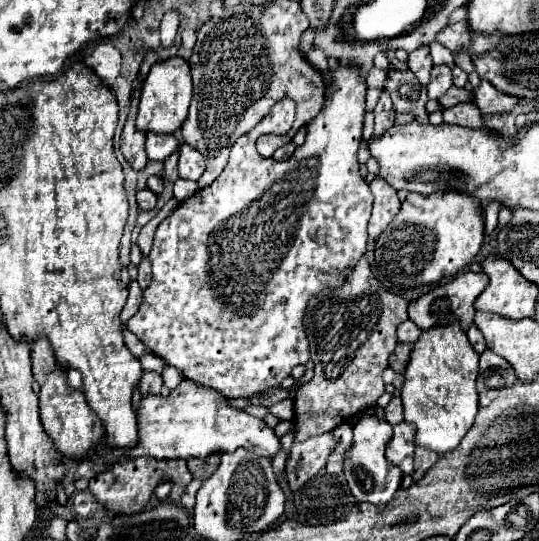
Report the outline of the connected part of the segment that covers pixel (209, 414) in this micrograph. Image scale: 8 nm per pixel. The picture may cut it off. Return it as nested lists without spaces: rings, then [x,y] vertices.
[[[182,380],[168,398],[164,396],[144,396],[138,410],[138,434],[140,442],[132,450],[112,450],[92,452],[92,460],[112,464],[122,456],[152,456],[158,460],[170,458],[198,458],[206,460],[212,454],[234,452],[236,448],[246,448],[246,452],[256,456],[276,456],[282,450],[280,438],[272,428],[266,426],[264,420],[250,416],[244,410],[232,408],[230,402],[214,388],[202,388],[190,380]]]

